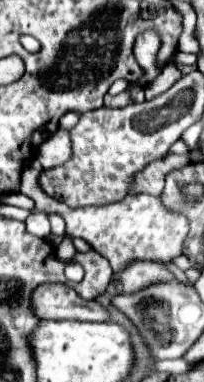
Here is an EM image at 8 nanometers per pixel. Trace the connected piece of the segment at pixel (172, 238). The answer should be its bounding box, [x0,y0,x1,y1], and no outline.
[21,159,187,273]

